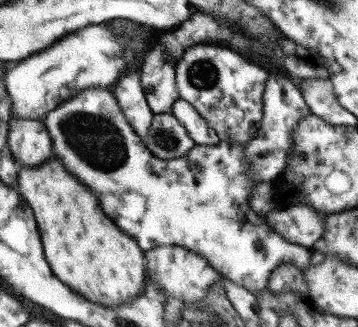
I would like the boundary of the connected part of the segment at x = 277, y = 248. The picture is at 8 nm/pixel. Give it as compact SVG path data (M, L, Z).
M89 87L85 90L79 91L79 94L72 96L65 102L59 103L54 109L47 111L42 122L51 141L52 155L54 155L56 159L59 159L59 162L70 175L76 177L82 185L86 185L86 187L96 195L96 199L98 199L100 207L104 209L104 213L116 223L116 227L118 227L122 233L126 233L128 237L132 237L132 239L138 243L138 247L140 247L142 251L163 245L183 247L184 249L193 251L200 257L203 257L214 271L217 271L232 283L245 287L246 291L253 294L261 291L264 287L267 287L268 278L275 267L278 267L283 263L291 263L291 265L297 267L298 270L302 270L305 267L308 267L313 261L313 250L302 246L298 247L298 245L282 239L282 237L273 231L271 227L268 227L265 224L264 217L258 216L255 211L250 210L248 194L251 190L251 181L249 181L249 177L247 177L247 161L243 158L243 147L245 146L245 142L228 146L219 140L216 145L195 145L192 149L189 149L189 152L186 153L186 155L176 159L158 159L145 148L144 142L137 137L133 132L133 129L127 124L120 106L114 99L111 89L101 87Z

